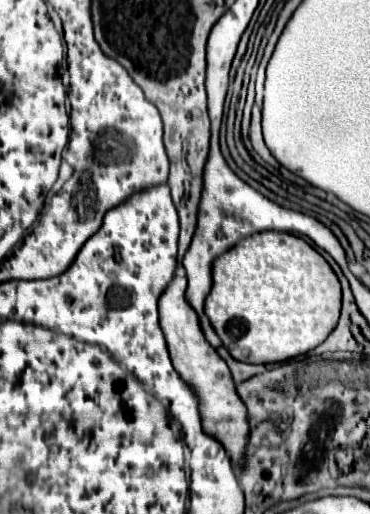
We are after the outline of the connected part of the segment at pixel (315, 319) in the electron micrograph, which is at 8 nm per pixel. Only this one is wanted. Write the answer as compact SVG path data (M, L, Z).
M262 232L238 242L214 262L212 278L214 282L206 298L204 312L210 318L216 334L222 338L224 348L228 348L228 352L240 362L286 362L320 346L338 324L342 302L338 276L306 240L294 234Z

